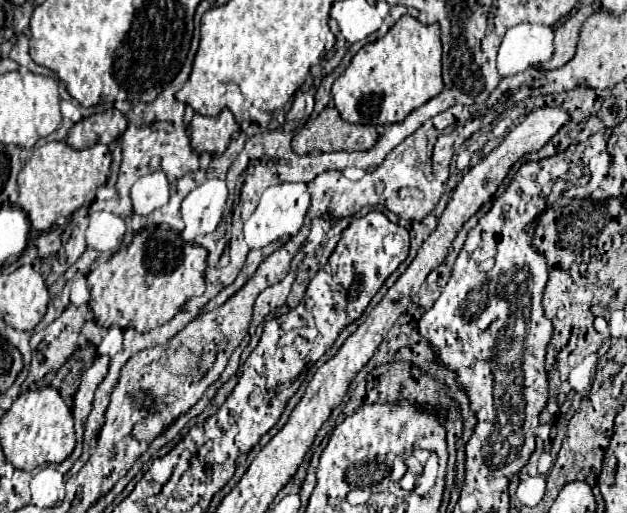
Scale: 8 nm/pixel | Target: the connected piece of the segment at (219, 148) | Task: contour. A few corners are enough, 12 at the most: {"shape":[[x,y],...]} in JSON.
{"shape":[[229,109],[217,117],[195,113],[191,147],[197,155],[223,155],[239,131]]}

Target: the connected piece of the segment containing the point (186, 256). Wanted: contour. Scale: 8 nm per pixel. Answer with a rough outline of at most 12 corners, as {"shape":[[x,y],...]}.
{"shape":[[139,231],[87,275],[97,325],[141,333],[205,291],[207,251]]}

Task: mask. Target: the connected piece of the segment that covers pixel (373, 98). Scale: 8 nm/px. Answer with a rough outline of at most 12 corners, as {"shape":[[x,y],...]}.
{"shape":[[403,15],[333,83],[349,123],[393,125],[443,91],[439,25]]}

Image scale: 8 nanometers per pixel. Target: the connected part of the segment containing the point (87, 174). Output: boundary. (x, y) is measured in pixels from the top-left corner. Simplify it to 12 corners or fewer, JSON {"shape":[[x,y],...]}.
{"shape":[[105,145],[33,151],[17,185],[31,227],[47,231],[105,185]]}

